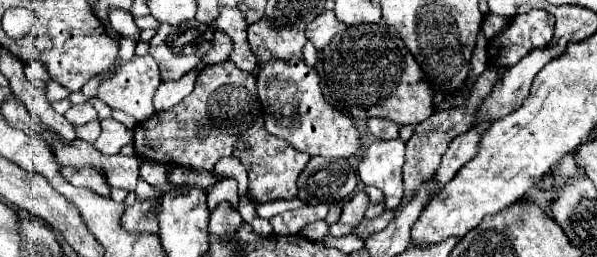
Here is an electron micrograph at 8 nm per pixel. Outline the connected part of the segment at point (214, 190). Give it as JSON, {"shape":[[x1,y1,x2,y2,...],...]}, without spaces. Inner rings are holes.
{"shape":[[231,177,225,181,219,181,207,189,207,205,211,211,221,201,229,201,233,205,233,209,237,209,237,197,239,197,237,195,237,181]]}

